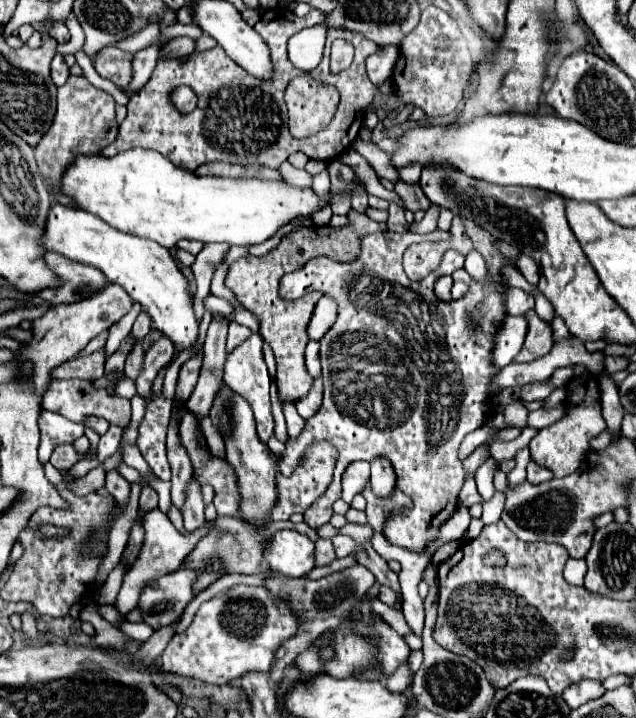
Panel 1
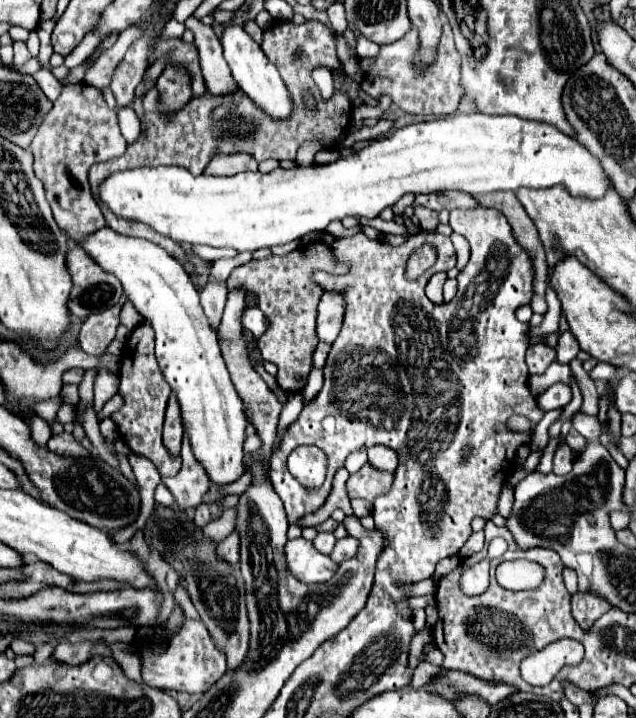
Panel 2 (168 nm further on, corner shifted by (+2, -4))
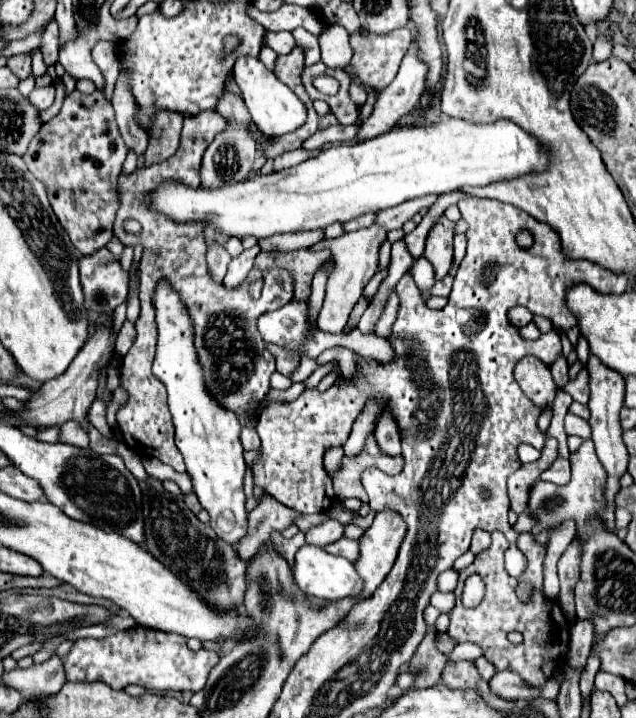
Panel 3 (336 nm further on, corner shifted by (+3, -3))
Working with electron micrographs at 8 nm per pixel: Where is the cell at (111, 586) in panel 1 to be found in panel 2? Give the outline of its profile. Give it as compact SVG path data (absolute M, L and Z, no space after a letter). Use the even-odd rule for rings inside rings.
M70 433L52 435L50 441L48 441L48 449L54 451L54 453L58 453L58 455L76 455L76 457L88 455L88 451Z

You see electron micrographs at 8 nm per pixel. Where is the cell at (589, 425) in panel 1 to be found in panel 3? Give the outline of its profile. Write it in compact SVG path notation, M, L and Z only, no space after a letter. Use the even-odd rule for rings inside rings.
M559 456L559 458L541 474L541 480L553 482L553 484L565 484L565 482L569 482L569 460Z

